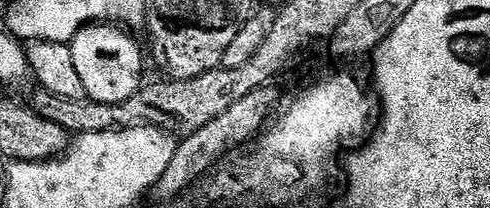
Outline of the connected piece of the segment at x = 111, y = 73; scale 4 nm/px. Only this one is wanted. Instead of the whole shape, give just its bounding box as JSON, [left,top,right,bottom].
[69,25,143,103]

